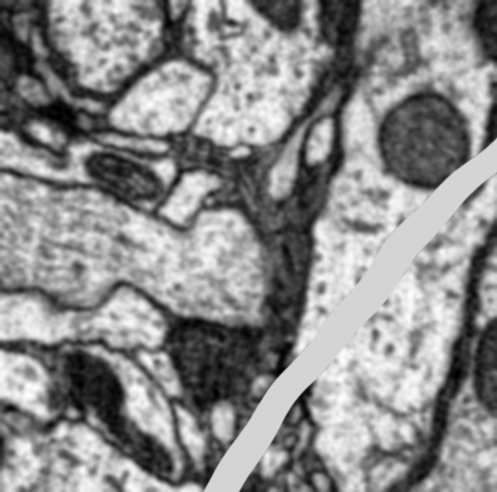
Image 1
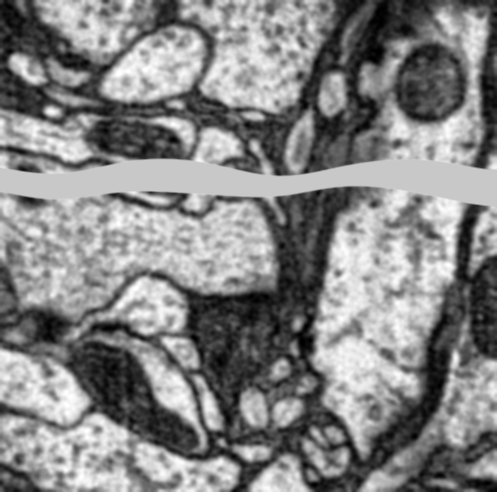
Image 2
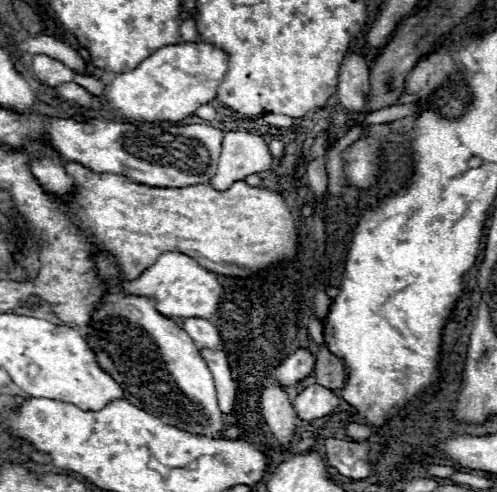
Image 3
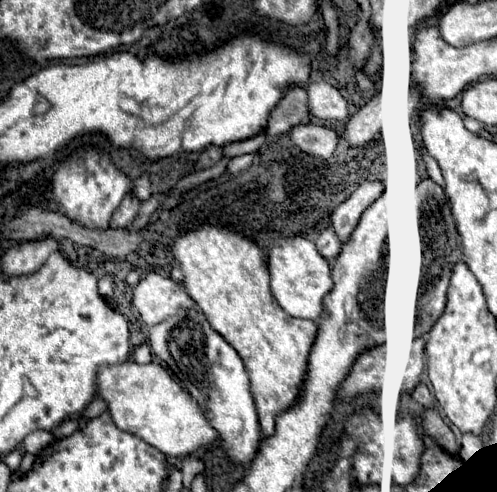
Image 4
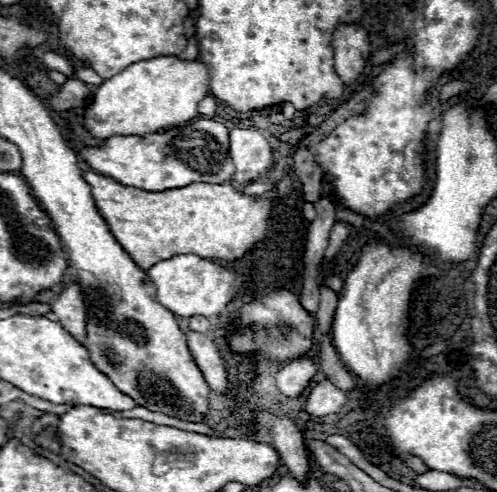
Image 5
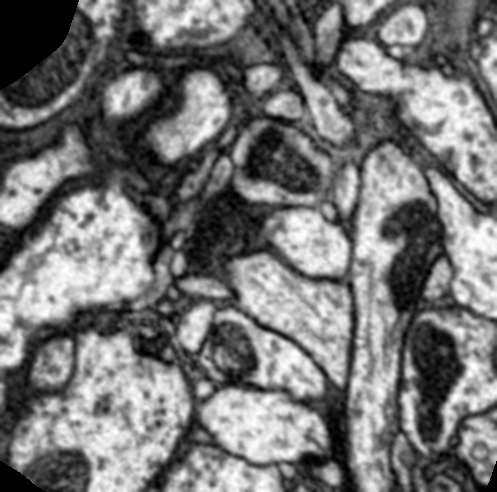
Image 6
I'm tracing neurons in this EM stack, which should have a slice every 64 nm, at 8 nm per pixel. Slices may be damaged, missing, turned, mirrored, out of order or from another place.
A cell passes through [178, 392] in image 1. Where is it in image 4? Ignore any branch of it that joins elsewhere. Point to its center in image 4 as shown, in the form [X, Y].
[328, 243]

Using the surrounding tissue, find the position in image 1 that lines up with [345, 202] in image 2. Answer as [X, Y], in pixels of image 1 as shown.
[329, 224]

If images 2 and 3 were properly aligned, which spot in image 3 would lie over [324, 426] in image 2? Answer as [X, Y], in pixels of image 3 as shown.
[344, 420]

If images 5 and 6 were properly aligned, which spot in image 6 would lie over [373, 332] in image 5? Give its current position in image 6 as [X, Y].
[192, 106]

